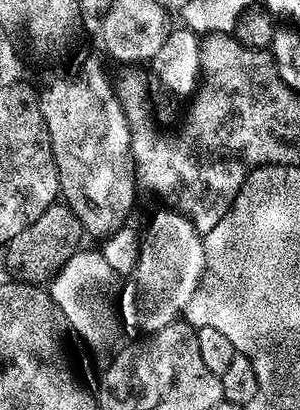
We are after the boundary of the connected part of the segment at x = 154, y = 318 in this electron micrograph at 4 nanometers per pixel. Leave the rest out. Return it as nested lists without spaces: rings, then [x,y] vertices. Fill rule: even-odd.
[[[161,208],[139,238],[137,290],[141,293],[141,322],[152,332],[160,332],[182,317],[189,302],[191,283],[205,270],[205,243],[202,235],[172,208]]]

